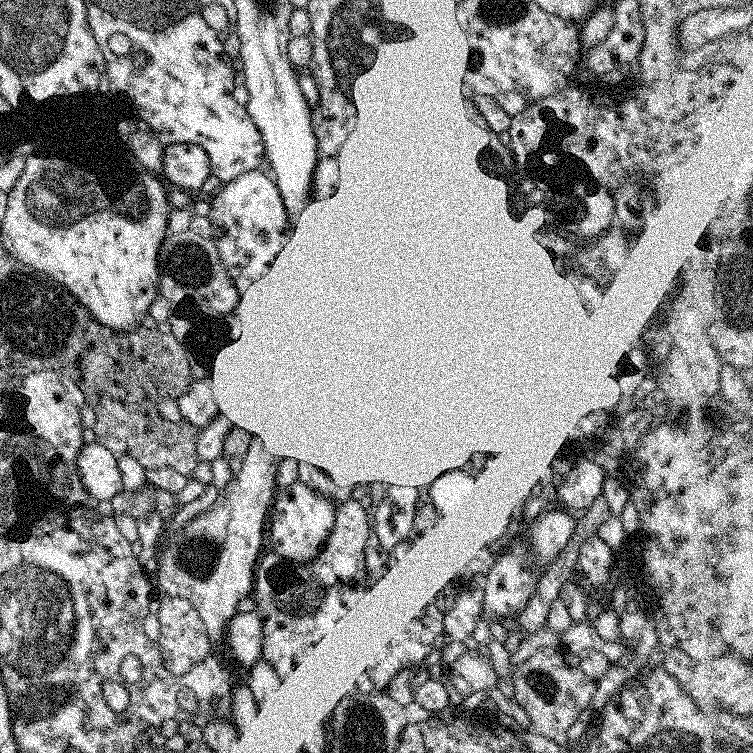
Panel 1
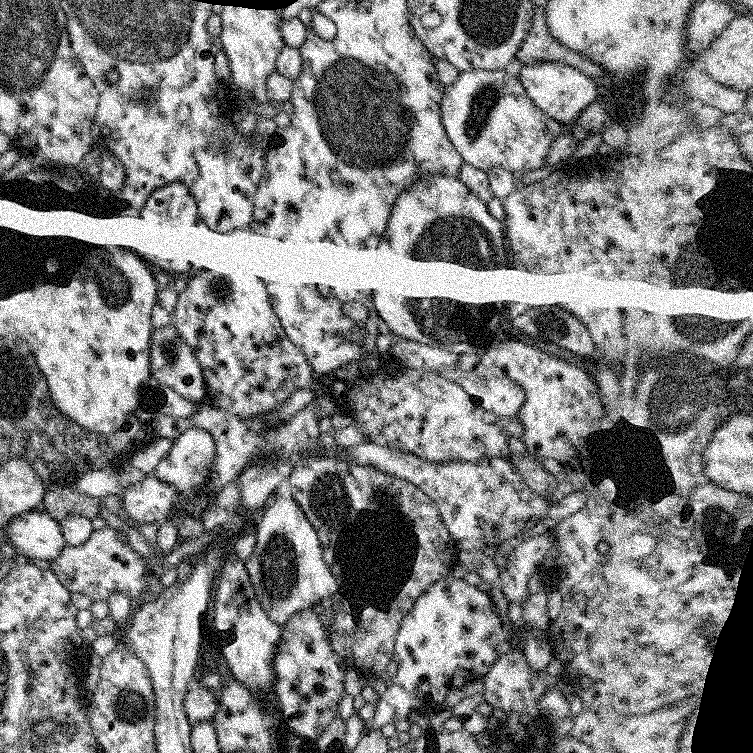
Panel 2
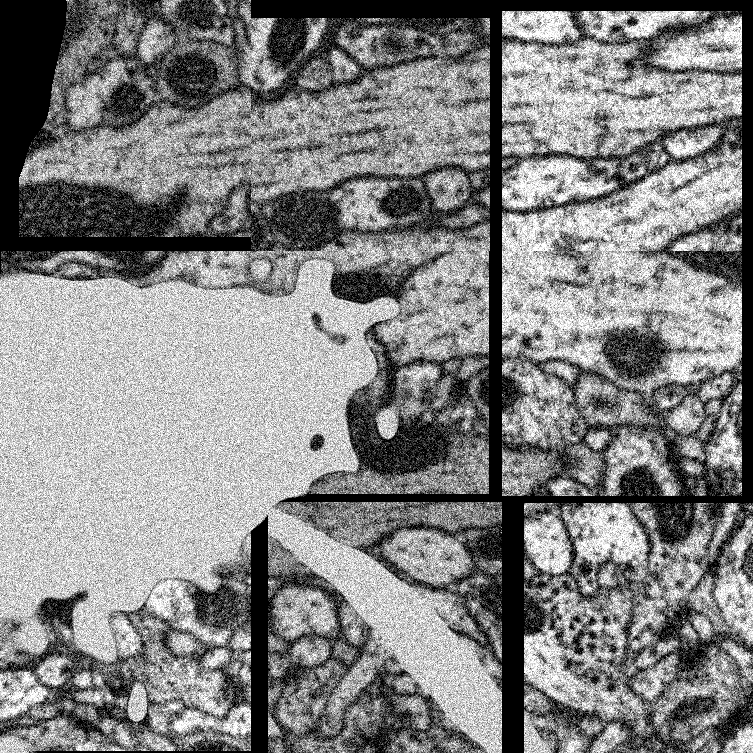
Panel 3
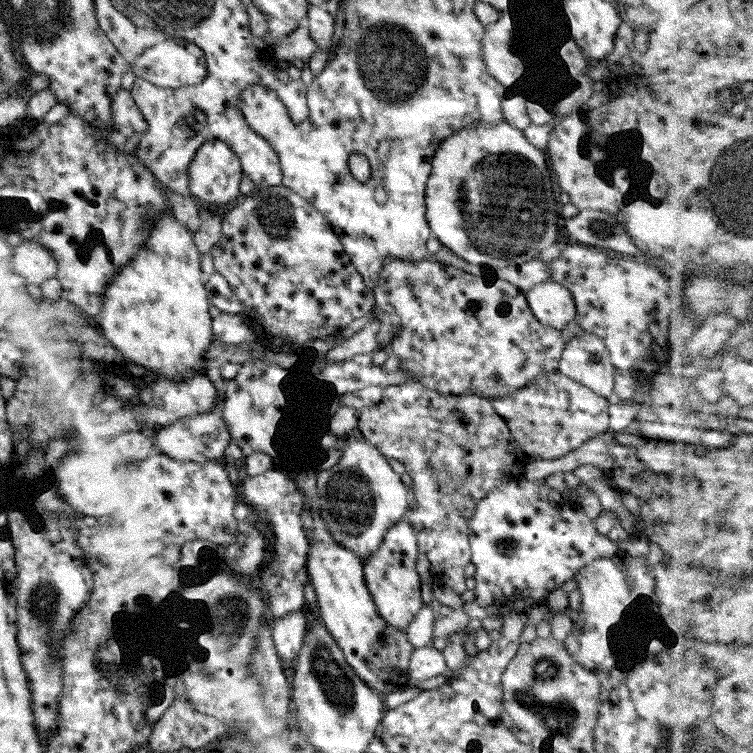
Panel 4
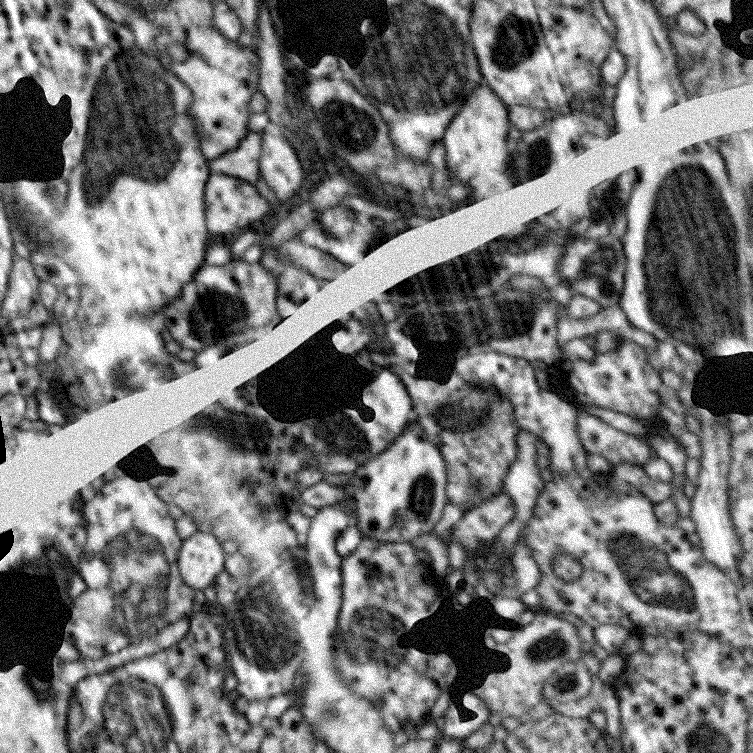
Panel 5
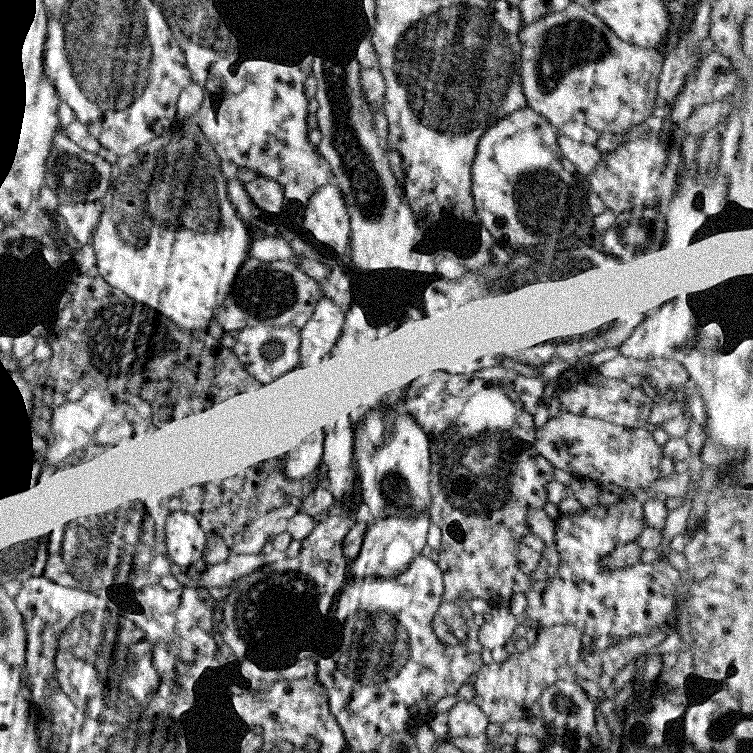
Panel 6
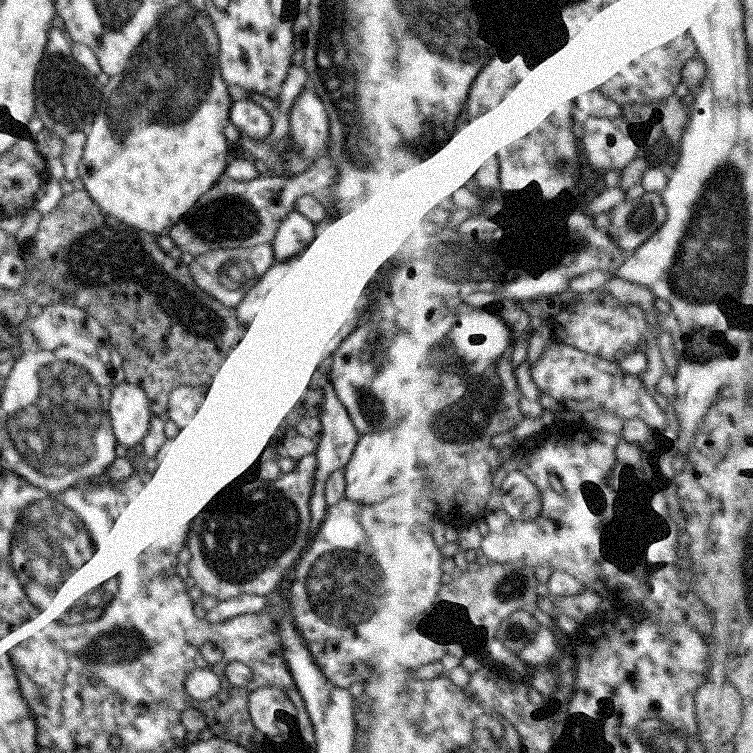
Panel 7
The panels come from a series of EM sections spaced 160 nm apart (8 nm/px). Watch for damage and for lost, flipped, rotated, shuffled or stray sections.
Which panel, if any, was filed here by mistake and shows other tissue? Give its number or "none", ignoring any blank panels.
3

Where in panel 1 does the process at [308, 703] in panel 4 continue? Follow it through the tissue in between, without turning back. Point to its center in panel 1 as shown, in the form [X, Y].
[368, 727]

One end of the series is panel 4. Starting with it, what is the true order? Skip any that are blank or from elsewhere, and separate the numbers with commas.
4, 2, 1, 6, 7, 5

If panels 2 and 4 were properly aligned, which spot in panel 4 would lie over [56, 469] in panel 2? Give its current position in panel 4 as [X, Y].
[112, 399]

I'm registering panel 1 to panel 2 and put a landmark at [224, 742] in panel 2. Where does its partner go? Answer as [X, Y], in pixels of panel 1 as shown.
[288, 652]

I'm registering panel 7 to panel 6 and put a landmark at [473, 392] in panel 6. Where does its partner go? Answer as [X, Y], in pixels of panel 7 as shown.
[467, 318]

